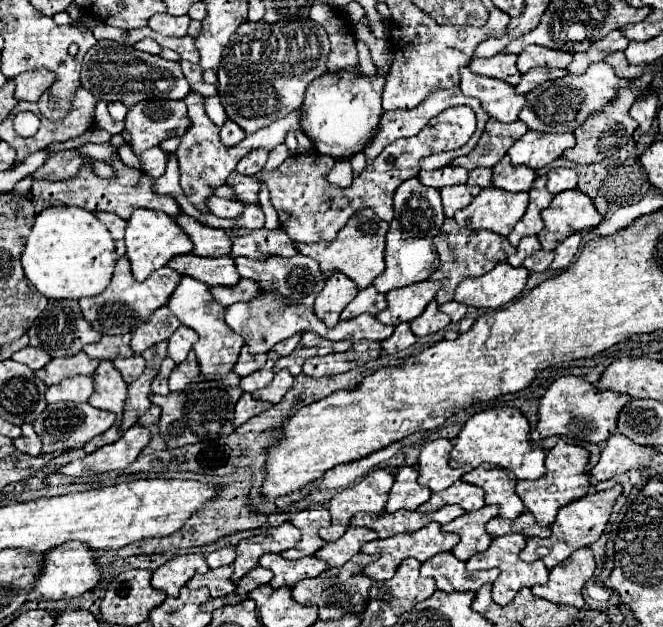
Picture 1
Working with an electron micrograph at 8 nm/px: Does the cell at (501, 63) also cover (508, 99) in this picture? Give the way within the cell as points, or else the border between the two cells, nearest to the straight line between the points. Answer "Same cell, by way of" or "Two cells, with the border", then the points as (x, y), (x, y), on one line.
Two cells, with the border (468, 66), (468, 68), (478, 76), (489, 76), (490, 78), (495, 78), (504, 81), (505, 83), (508, 83), (510, 84), (510, 86), (514, 87)

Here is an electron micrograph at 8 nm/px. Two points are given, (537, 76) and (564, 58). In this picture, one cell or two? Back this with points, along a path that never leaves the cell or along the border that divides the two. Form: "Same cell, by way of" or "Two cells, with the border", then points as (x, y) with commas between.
Two cells, with the border (522, 74), (525, 74), (526, 72), (528, 72), (528, 70), (537, 67), (544, 67), (545, 69), (566, 69)

